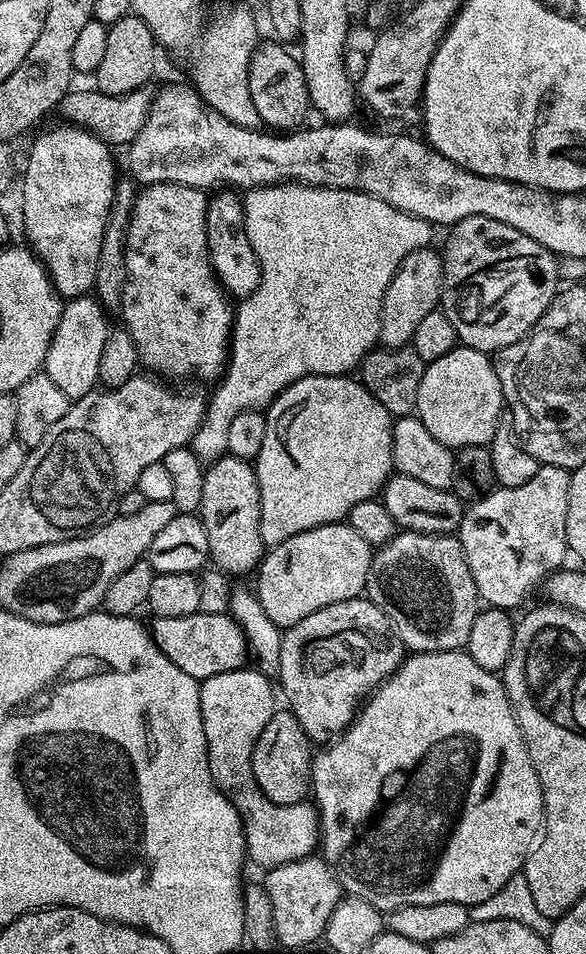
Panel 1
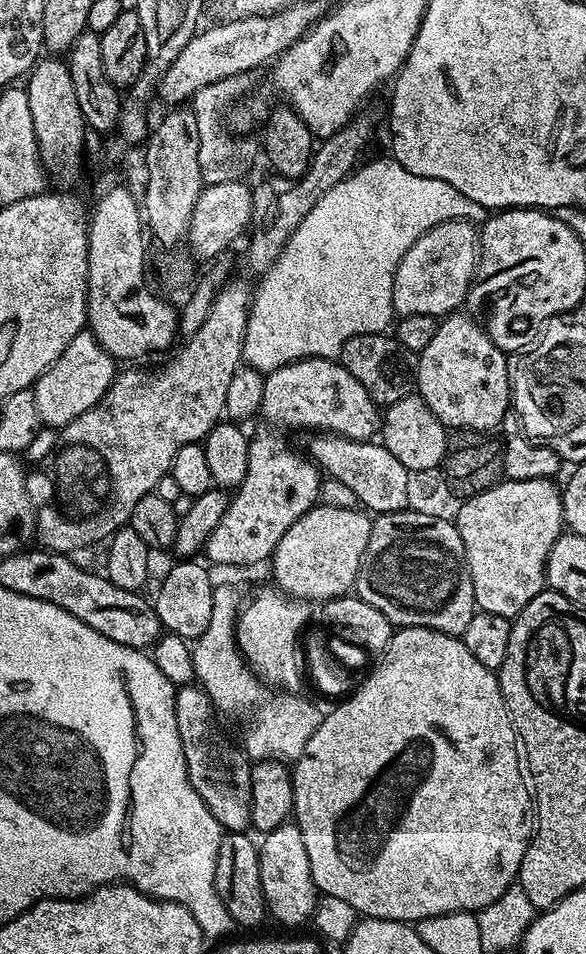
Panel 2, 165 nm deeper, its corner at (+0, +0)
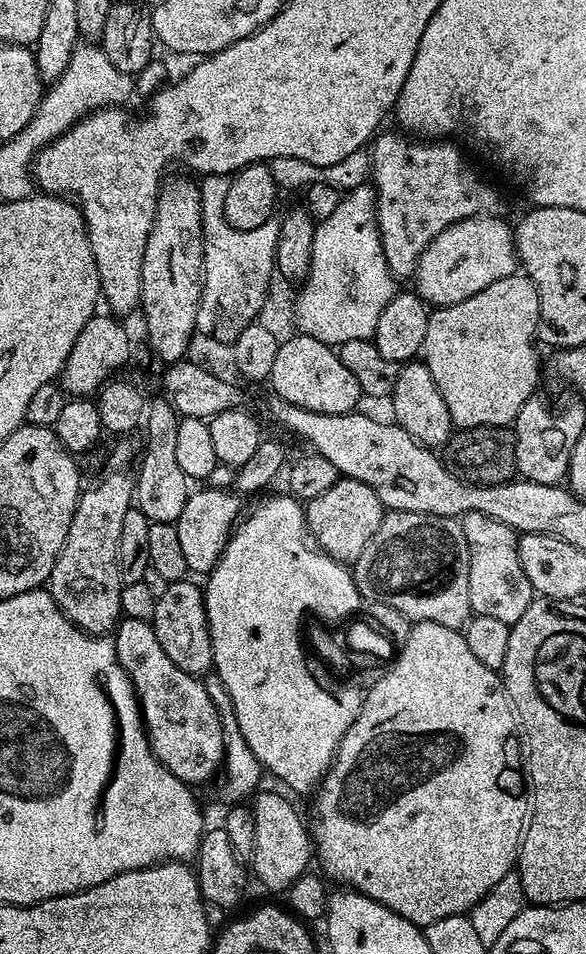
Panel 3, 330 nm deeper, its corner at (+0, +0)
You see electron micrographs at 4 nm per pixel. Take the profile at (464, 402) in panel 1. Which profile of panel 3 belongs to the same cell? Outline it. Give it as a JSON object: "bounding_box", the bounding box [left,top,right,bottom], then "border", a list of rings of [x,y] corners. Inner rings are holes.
{"bounding_box":[422,274,540,429],"border":[[[517,274],[507,276],[498,282],[490,282],[486,290],[478,290],[474,298],[466,298],[466,302],[454,302],[445,308],[433,307],[428,313],[426,322],[426,338],[422,349],[422,363],[430,370],[430,375],[434,377],[434,383],[438,385],[438,394],[442,394],[442,402],[446,402],[446,410],[450,410],[450,418],[457,429],[477,428],[478,426],[505,426],[515,425],[518,418],[518,410],[522,410],[522,402],[530,398],[537,391],[536,383],[540,380],[540,356],[536,353],[538,349],[536,328],[540,324],[540,299],[538,290],[530,277]]]}

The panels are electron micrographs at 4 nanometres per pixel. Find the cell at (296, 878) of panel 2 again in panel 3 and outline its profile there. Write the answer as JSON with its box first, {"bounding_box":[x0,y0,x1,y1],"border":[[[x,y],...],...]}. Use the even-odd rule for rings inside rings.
{"bounding_box":[250,791,314,893],"border":[[[257,791],[250,807],[256,819],[254,828],[254,854],[250,868],[256,871],[260,884],[272,892],[287,893],[288,888],[302,873],[309,871],[314,860],[314,844],[310,839],[310,828],[300,817],[300,812],[287,800],[283,791]]]}

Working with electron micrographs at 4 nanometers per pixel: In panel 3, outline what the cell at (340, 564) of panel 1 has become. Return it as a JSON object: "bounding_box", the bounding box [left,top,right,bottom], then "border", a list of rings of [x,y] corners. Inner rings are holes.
{"bounding_box":[307,478,386,562],"border":[[[342,478],[318,498],[307,501],[308,531],[315,547],[341,562],[355,562],[378,530],[386,509],[366,482]]]}

